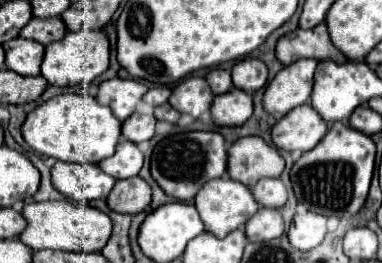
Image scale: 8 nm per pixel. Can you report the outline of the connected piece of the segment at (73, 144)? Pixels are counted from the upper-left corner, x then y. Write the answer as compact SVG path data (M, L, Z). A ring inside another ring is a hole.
M59 94L37 106L27 116L21 132L25 142L39 154L65 162L99 164L115 152L121 138L121 120L89 94Z

